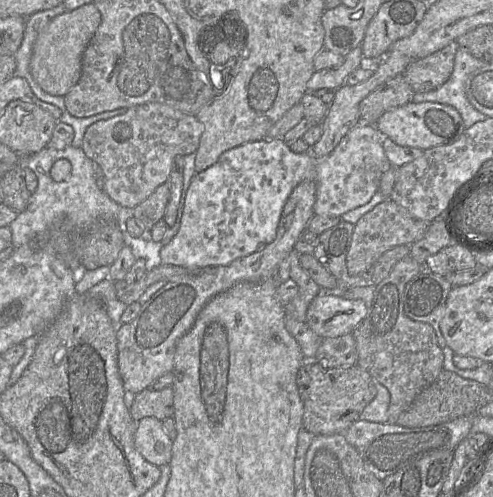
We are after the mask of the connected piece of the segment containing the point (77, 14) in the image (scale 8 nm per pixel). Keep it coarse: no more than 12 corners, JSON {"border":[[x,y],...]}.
{"border":[[94,3],[51,19],[30,58],[33,79],[65,96],[101,23]]}

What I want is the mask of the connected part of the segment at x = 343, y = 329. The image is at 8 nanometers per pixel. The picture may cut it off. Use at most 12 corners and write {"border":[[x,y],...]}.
{"border":[[320,291],[306,323],[323,339],[352,333],[363,300]]}

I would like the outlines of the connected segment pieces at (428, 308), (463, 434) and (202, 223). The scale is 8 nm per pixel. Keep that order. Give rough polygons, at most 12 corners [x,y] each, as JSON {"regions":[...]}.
{"regions":[[[425,267],[403,292],[403,311],[432,326],[438,345],[452,285]],[[472,418],[416,428],[359,419],[345,431],[383,481],[453,451]],[[360,123],[323,159],[283,138],[192,178],[162,264],[228,265],[275,239],[306,180],[314,215],[365,205],[392,167]]]}

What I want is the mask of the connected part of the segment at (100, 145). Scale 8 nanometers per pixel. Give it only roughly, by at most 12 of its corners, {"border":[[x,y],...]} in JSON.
{"border":[[148,102],[91,124],[101,189],[134,208],[197,151],[196,116]]}

